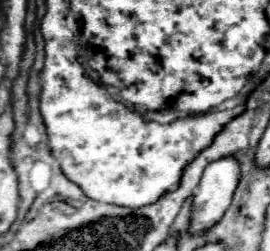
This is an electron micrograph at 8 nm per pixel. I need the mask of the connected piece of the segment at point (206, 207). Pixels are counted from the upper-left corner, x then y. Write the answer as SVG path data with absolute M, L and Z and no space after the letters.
M220 158L206 166L192 204L190 232L200 234L224 216L238 182L240 164L236 158Z

